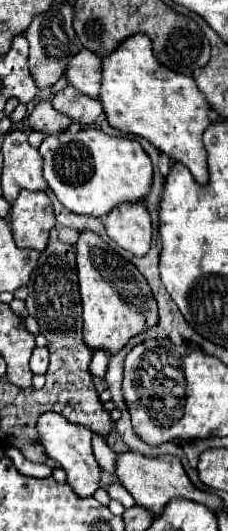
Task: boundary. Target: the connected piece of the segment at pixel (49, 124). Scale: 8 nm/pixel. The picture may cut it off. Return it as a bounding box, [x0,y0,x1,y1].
[28,100,72,134]

